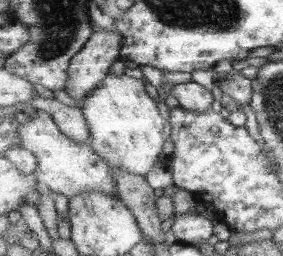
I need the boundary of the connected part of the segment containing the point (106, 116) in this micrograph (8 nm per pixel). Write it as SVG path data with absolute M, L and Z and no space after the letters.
M110 74L99 85L99 88L91 90L91 94L84 100L81 106L91 131L90 146L95 154L101 155L110 166L127 170L139 176L147 176L150 170L158 163L159 156L163 152L165 144L166 118L162 115L157 98L151 98L145 90L146 80L134 79L124 74Z

